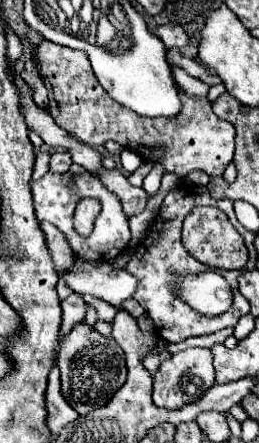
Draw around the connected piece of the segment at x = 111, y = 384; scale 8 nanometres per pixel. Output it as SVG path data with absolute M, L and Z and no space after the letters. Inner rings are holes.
M78 322L68 336L62 338L56 366L60 368L62 394L80 416L104 406L126 382L126 360L116 340L112 336L102 336L84 322Z

